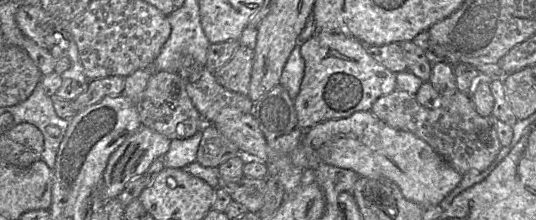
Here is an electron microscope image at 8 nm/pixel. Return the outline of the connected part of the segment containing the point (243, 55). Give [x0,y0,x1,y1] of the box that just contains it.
[214,45,254,95]

